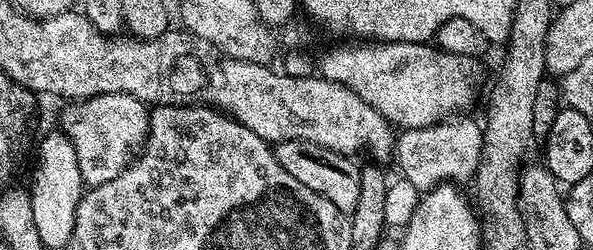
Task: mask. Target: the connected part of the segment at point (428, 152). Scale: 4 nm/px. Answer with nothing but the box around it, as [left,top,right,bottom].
[395,120,482,192]

